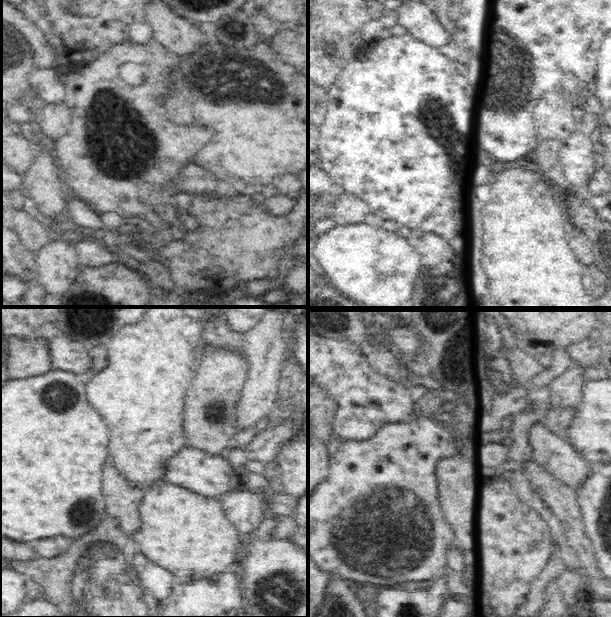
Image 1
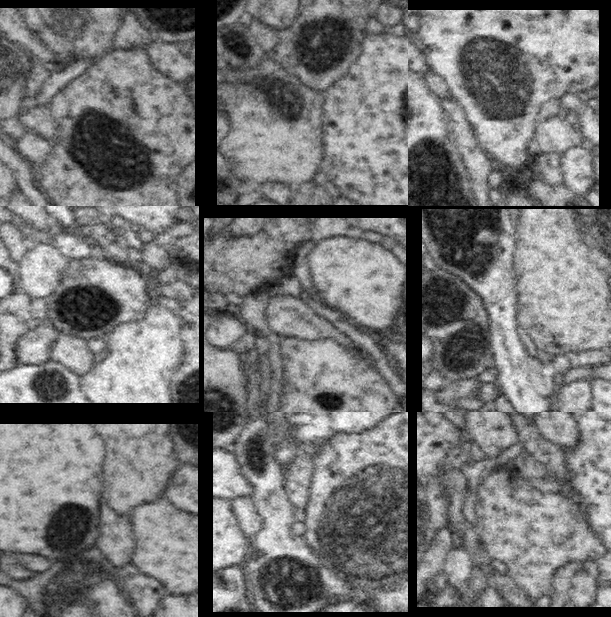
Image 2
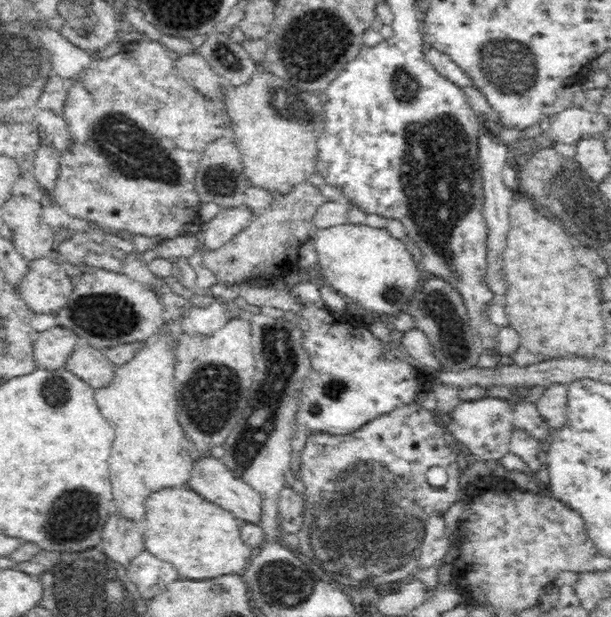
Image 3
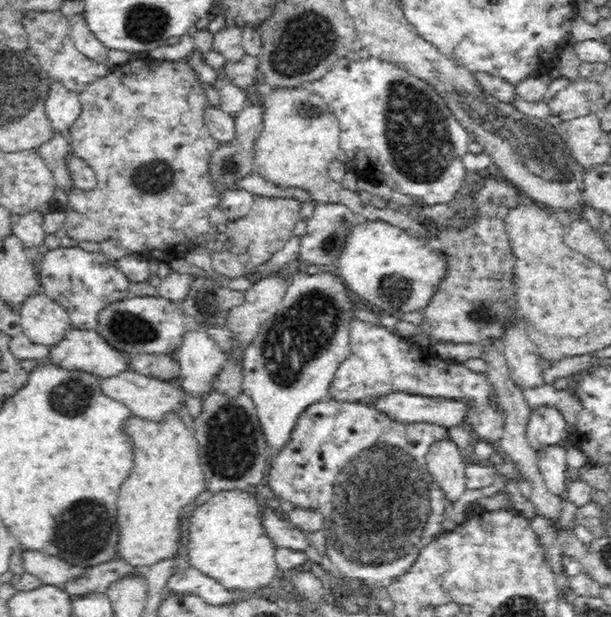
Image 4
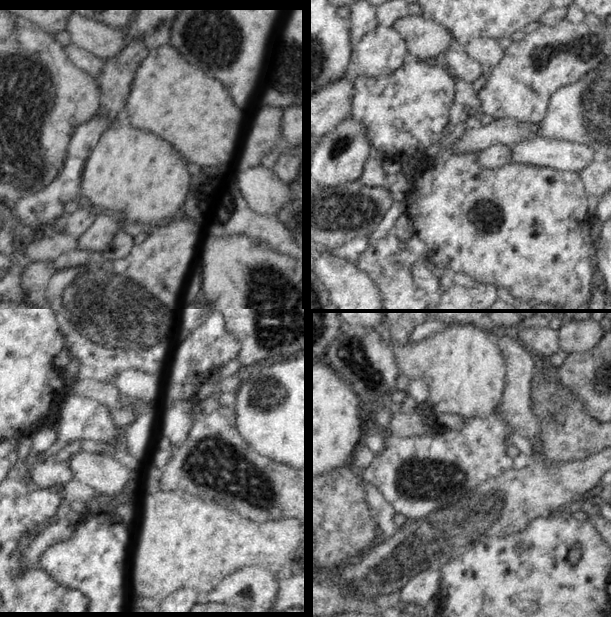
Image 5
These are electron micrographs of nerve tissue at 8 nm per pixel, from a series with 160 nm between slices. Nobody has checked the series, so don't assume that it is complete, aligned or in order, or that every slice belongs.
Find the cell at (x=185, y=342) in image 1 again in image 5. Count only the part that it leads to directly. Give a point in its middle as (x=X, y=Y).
(x=172, y=100)

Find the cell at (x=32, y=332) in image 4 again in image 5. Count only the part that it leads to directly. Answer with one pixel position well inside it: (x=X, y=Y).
(x=379, y=54)

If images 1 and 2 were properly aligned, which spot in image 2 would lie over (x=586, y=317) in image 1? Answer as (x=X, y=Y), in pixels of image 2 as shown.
(x=607, y=317)

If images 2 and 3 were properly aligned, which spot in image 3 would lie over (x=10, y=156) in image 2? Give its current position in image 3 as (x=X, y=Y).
(x=19, y=148)

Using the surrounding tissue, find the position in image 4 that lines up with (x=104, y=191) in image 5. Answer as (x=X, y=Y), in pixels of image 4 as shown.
(x=264, y=558)

